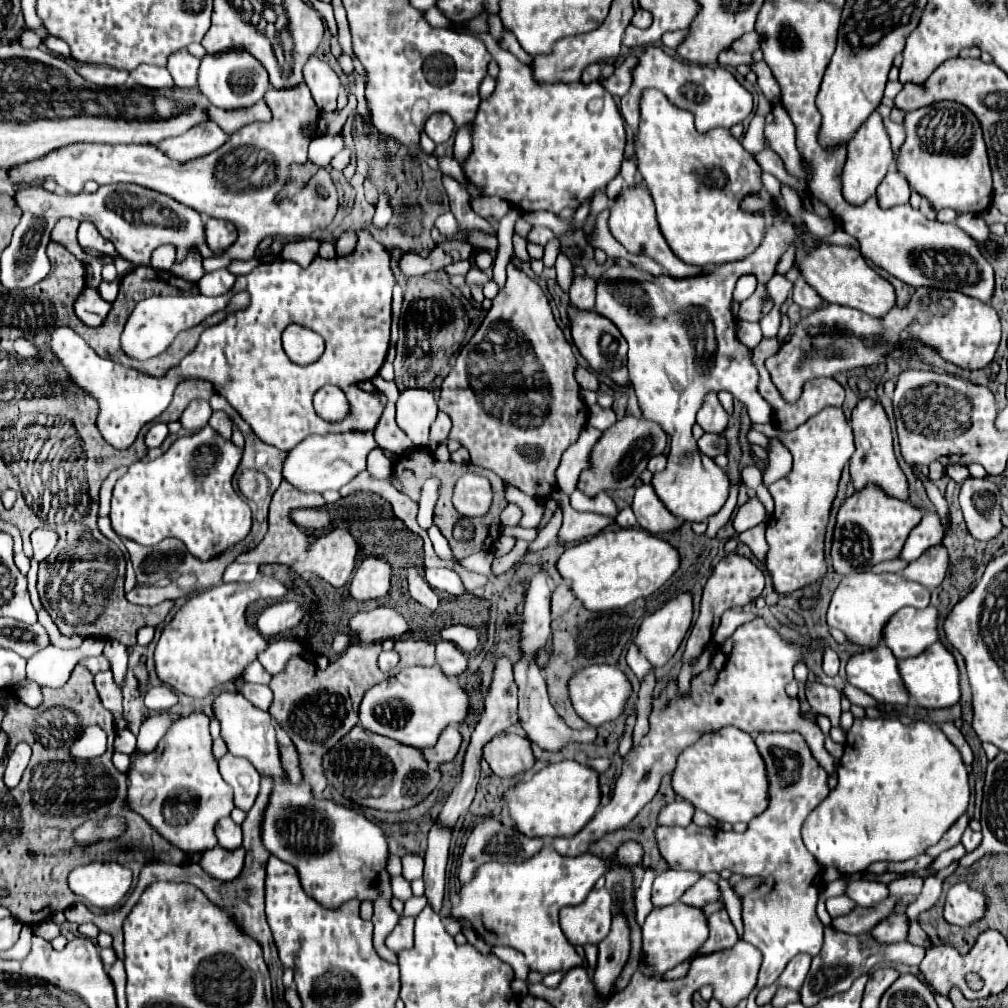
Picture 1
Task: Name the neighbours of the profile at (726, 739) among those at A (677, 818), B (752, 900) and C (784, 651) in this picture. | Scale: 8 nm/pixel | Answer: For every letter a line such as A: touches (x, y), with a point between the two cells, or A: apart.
A: touches (688, 802)
B: touches (766, 779)
C: touches (707, 733)

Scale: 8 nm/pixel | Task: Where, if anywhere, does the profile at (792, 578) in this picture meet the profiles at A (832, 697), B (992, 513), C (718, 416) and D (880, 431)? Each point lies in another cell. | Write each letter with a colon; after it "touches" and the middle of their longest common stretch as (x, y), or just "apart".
A: apart
B: apart
C: apart
D: touches (853, 440)

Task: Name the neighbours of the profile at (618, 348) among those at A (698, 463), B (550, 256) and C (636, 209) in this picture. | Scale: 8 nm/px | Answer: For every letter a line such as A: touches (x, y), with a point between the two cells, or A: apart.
A: touches (623, 338)
B: apart
C: apart

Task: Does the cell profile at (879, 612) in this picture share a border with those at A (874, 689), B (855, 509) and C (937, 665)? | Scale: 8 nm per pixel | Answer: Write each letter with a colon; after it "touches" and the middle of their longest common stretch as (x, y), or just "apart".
A: touches (875, 647)
B: touches (856, 573)
C: apart

